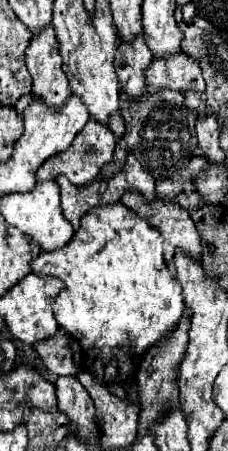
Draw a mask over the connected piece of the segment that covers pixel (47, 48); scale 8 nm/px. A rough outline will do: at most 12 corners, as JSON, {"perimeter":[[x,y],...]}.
{"perimeter":[[52,26],[30,38],[32,94],[56,108],[72,94]]}

